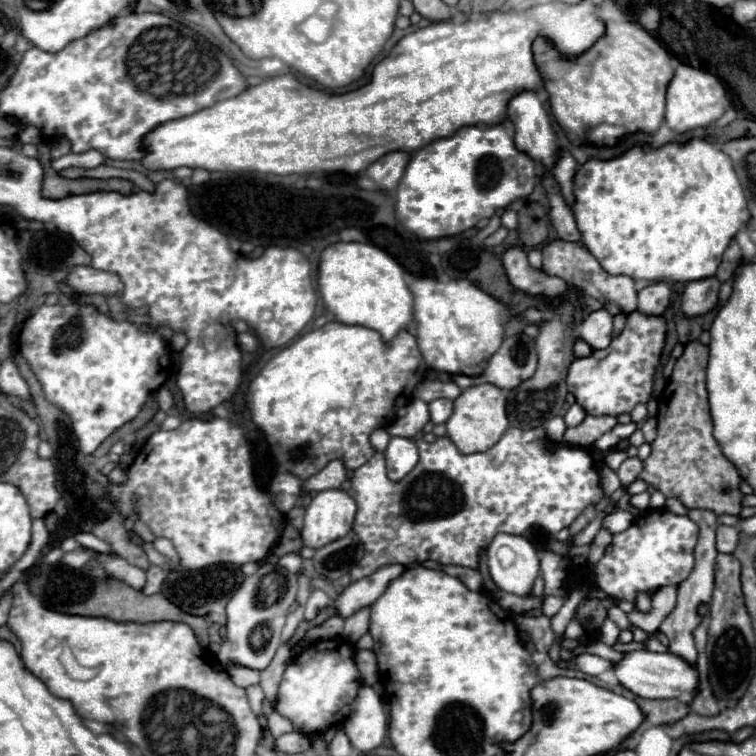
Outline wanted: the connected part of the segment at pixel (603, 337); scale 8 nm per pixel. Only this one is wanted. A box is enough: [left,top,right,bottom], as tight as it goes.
[579,309,613,349]

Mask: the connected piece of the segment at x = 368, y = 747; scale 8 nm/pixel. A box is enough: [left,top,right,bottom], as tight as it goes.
[345,685,387,755]

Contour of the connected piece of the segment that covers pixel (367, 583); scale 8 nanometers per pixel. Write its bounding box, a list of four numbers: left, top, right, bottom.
[335,565,403,617]

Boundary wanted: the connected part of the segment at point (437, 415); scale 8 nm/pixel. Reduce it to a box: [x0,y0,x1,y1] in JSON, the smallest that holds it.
[429,399,453,423]

